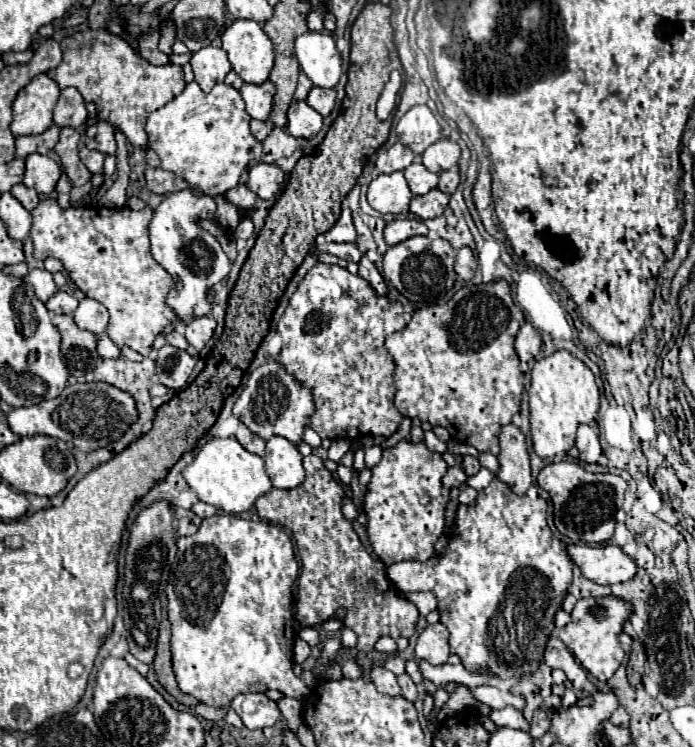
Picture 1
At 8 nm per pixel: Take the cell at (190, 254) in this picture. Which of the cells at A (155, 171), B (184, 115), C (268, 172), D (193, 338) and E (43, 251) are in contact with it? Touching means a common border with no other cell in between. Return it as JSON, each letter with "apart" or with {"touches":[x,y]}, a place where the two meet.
{"A":{"touches":[176,191]},"B":{"touches":[202,193]},"C":"apart","D":{"touches":[196,317]},"E":{"touches":[161,267]}}

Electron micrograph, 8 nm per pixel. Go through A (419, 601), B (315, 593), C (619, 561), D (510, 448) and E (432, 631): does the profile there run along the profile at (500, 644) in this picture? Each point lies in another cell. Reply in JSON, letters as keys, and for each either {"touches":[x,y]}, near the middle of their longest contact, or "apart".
{"A":{"touches":[424,590]},"B":{"touches":[391,581]},"C":{"touches":[569,556]},"D":{"touches":[510,487]},"E":{"touches":[448,635]}}

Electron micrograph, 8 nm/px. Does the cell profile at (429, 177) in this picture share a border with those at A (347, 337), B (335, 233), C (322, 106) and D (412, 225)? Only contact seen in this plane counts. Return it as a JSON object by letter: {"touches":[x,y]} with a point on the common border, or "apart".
{"A":"apart","B":"apart","C":"apart","D":"apart"}

